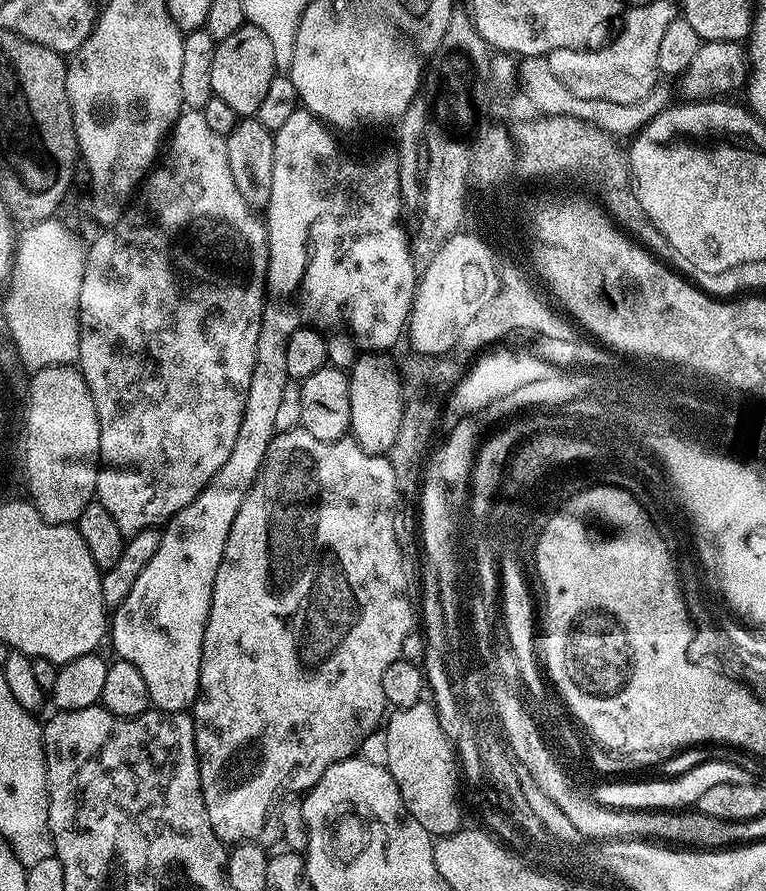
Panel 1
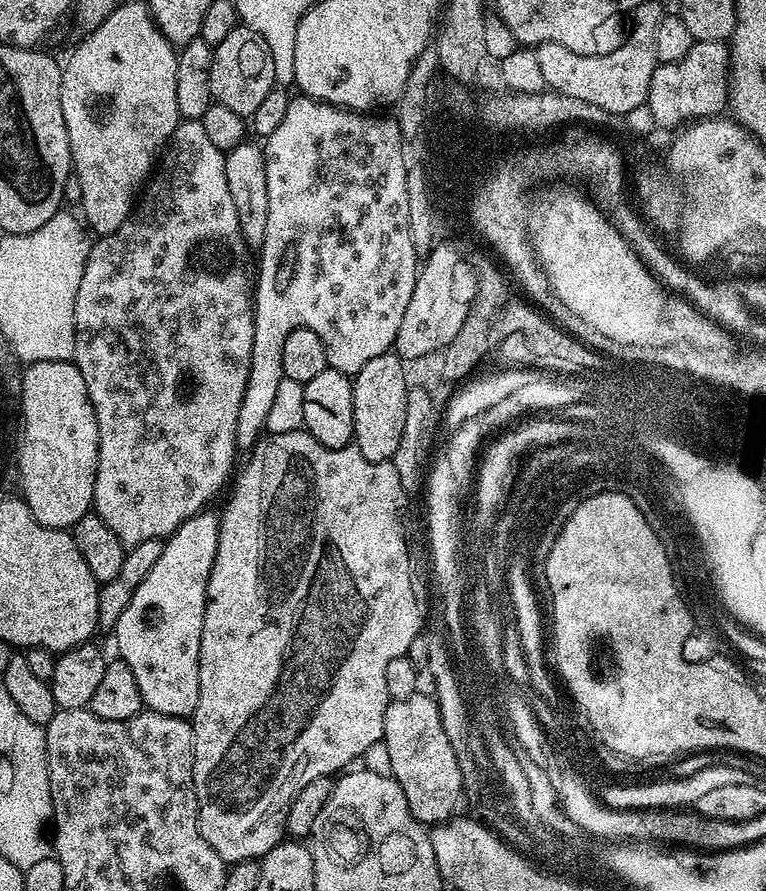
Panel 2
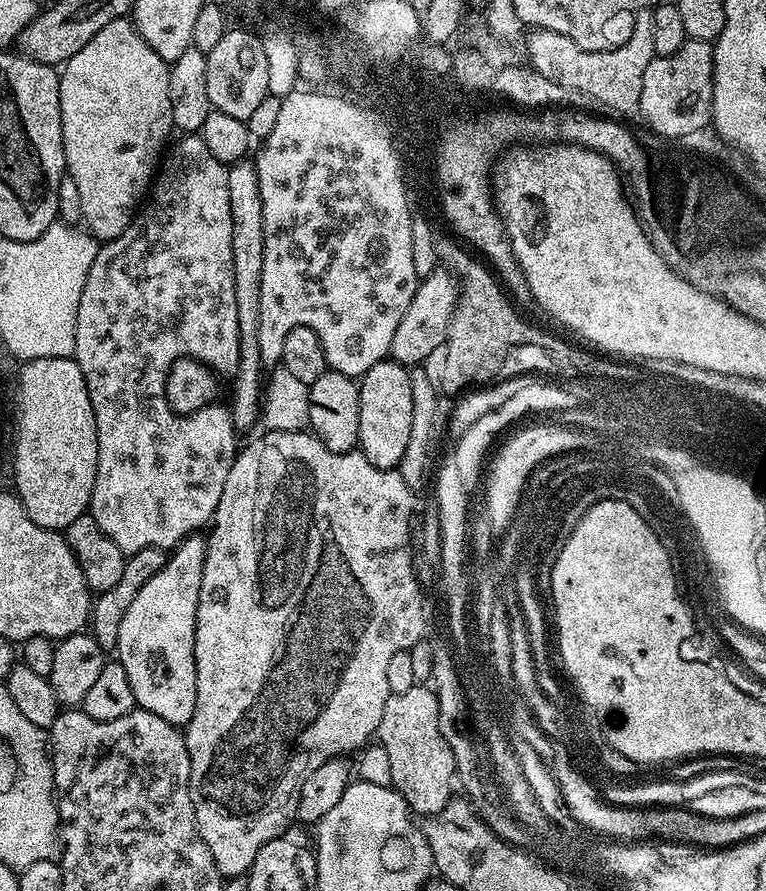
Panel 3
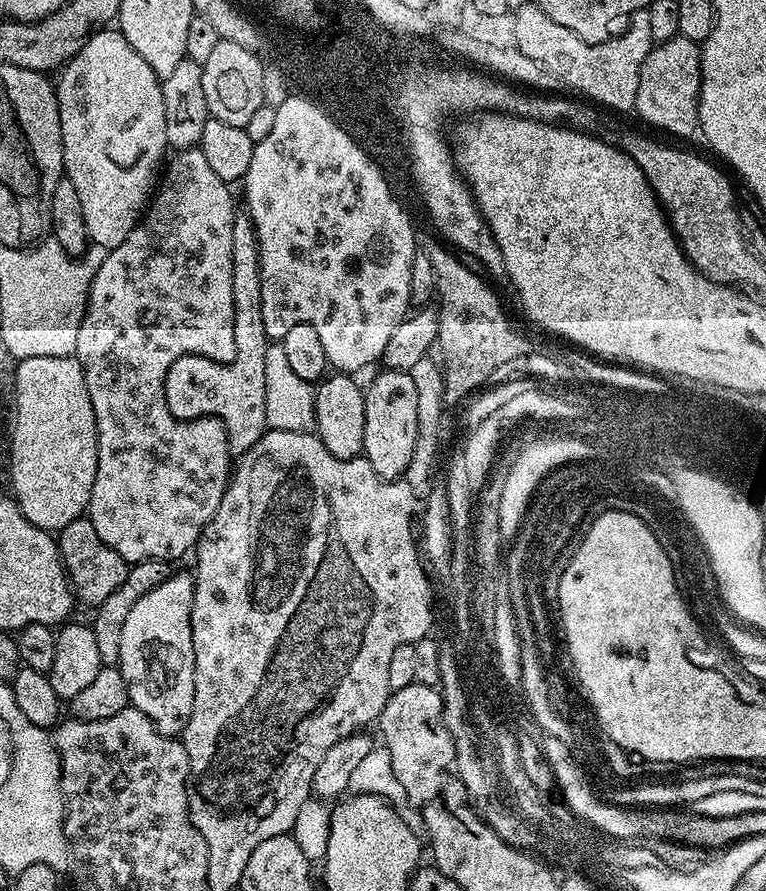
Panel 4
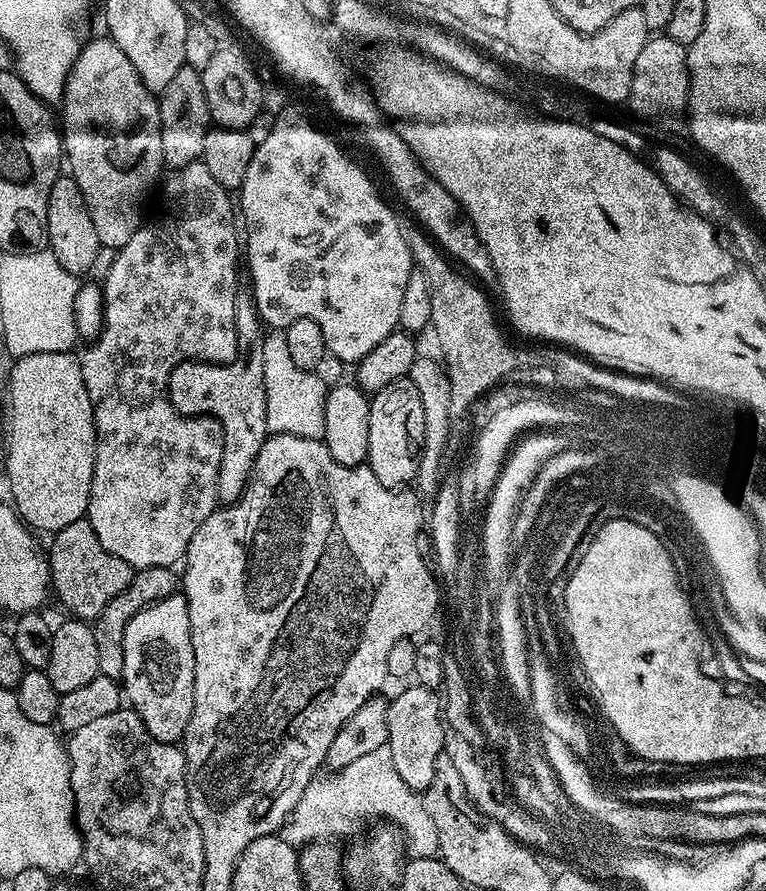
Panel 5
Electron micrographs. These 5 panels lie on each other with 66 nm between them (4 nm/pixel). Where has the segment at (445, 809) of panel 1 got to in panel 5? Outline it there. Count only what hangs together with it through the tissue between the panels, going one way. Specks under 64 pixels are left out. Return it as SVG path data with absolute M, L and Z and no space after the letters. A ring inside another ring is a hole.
M415 682L409 683L396 697L388 700L388 743L390 758L394 758L394 770L398 770L402 782L415 792L423 794L434 782L434 762L445 751L445 717L442 715L442 700L433 689Z

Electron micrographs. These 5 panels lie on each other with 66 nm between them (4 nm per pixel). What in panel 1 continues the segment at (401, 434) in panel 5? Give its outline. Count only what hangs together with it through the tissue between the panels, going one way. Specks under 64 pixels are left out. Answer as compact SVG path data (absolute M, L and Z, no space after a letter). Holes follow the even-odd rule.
M370 352L357 356L348 372L348 385L350 386L350 429L351 439L356 441L366 454L383 456L388 453L390 446L394 446L394 438L398 438L398 426L402 426L402 414L406 403L405 389L400 389L400 372L391 360L391 355L379 352Z

